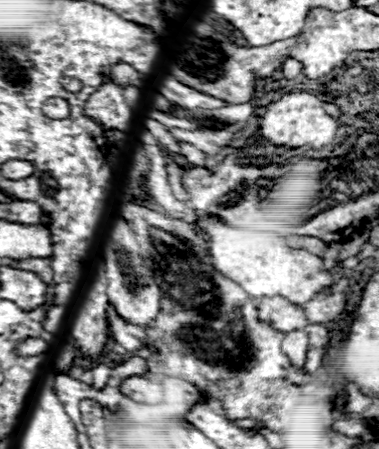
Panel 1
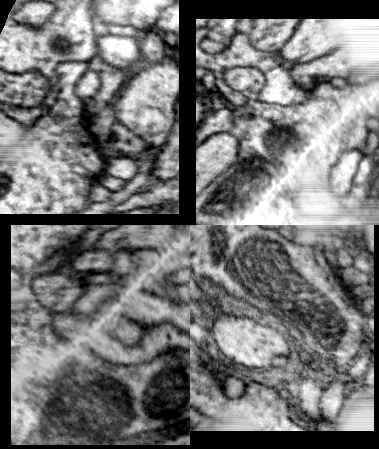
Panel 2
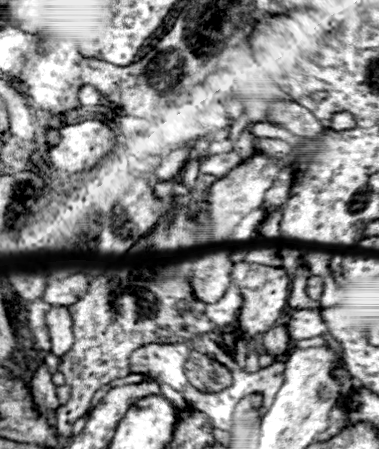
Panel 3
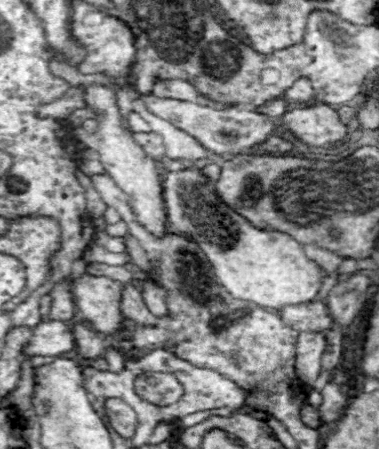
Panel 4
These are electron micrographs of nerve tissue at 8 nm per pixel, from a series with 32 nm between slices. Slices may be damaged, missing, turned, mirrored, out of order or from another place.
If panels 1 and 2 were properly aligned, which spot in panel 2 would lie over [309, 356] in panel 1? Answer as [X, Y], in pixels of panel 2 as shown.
[357, 171]

